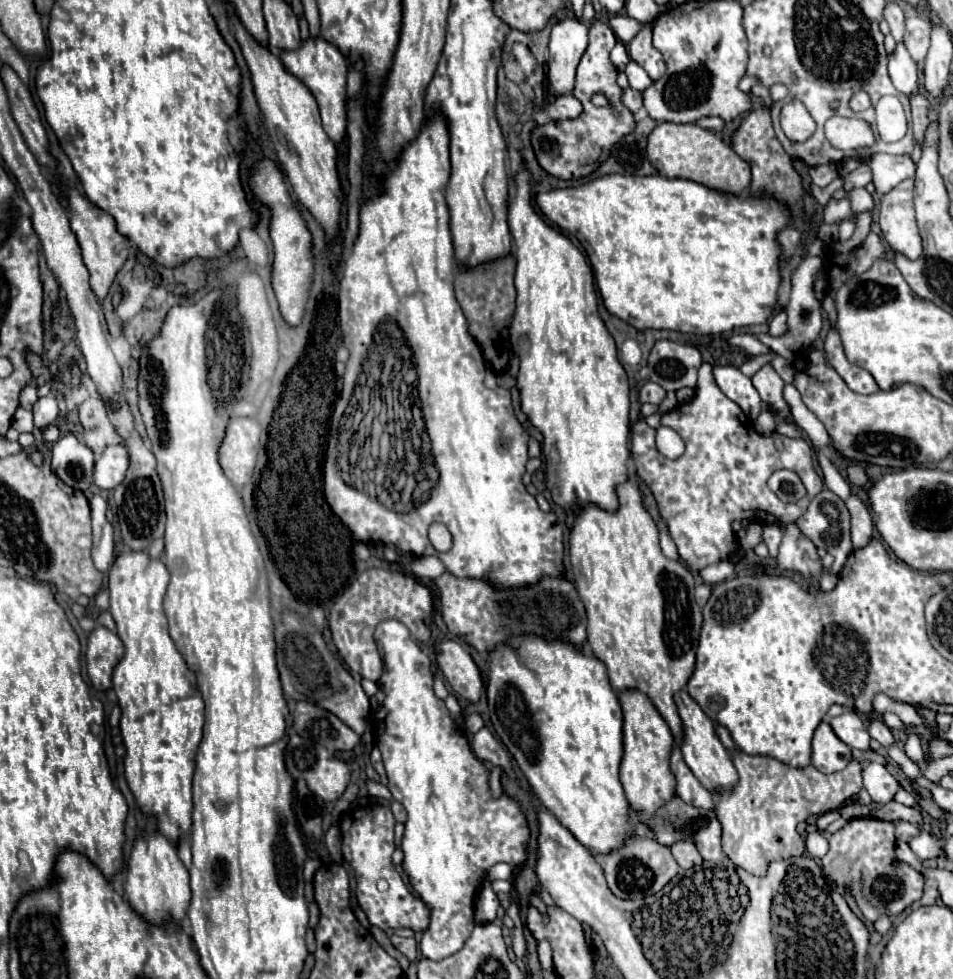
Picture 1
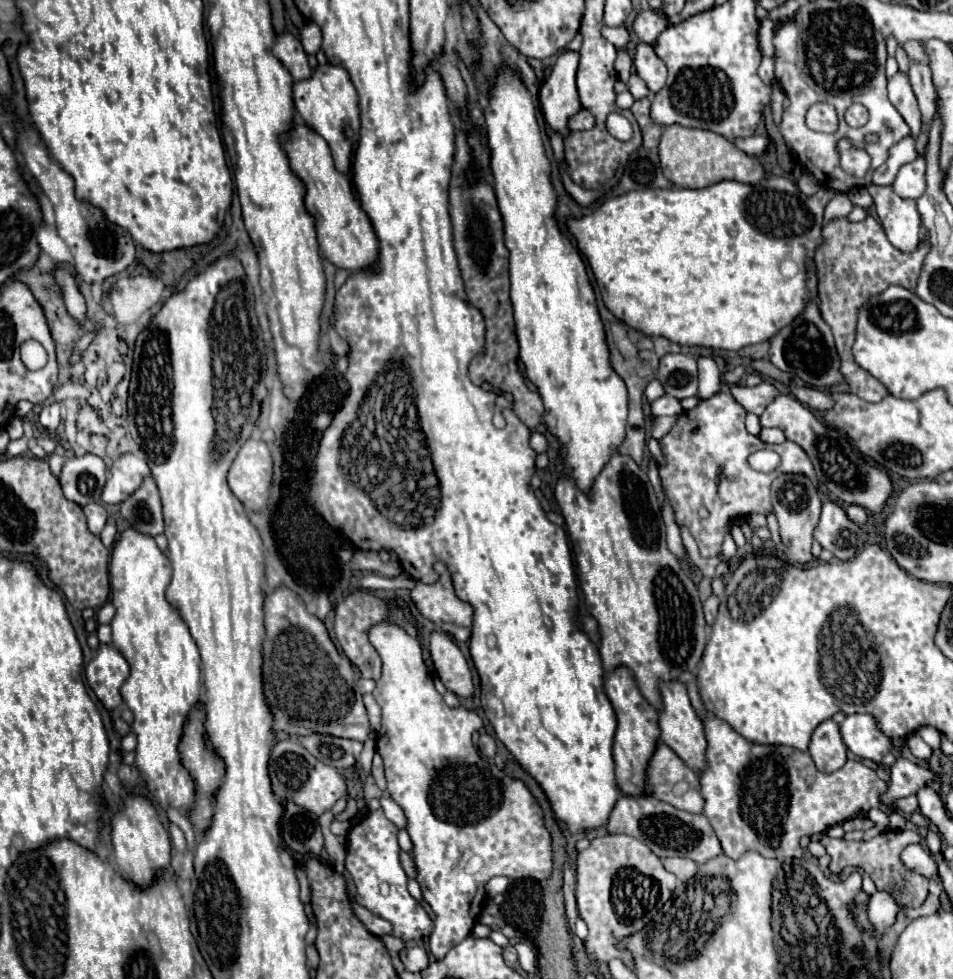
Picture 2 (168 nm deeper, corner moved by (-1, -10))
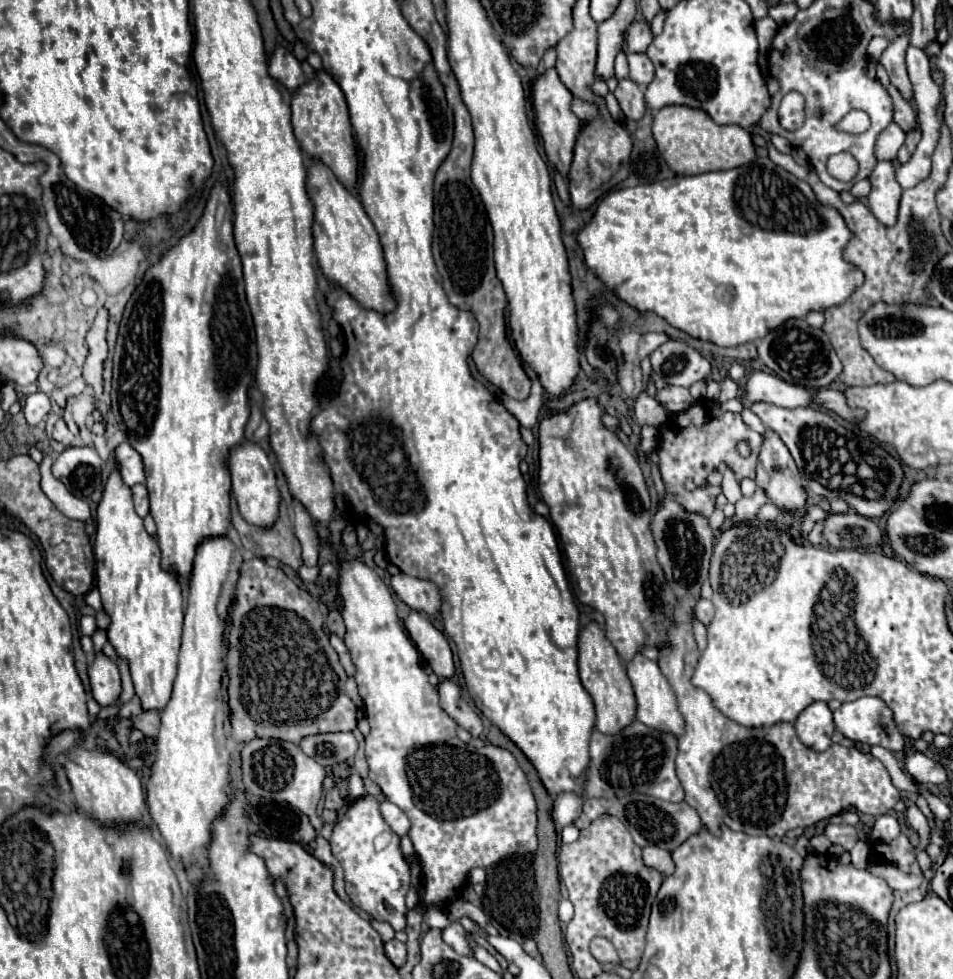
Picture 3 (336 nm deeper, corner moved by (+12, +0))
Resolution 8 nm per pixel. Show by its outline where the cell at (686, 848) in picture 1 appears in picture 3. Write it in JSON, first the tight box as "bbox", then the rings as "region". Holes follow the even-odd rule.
{"bbox":[643,847,675,875],"region":[[[645,847],[643,861],[647,867],[657,869],[661,875],[671,875],[675,871],[675,863],[671,859],[671,853],[661,847]]]}

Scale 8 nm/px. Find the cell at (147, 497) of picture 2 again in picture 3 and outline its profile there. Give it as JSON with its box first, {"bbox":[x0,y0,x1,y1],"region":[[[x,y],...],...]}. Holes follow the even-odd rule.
{"bbox":[133,485,149,517],"region":[[[133,485],[133,501],[135,501],[135,511],[139,517],[145,517],[149,513],[149,497],[147,497],[147,487],[145,485]]]}

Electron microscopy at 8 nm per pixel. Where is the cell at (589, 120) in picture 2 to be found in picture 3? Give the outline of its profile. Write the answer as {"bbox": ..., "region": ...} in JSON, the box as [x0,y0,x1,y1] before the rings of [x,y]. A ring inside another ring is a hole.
{"bbox":[571,99,597,121],"region":[[[573,99],[571,111],[573,111],[581,121],[589,121],[589,119],[593,119],[593,117],[597,115],[595,105],[591,105],[591,103],[587,103],[587,101],[581,101],[581,99]]]}

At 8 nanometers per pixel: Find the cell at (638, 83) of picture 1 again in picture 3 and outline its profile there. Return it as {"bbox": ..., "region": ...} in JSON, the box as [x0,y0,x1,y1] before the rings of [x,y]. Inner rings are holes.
{"bbox":[615,51,629,79],"region":[[[623,51],[615,59],[615,77],[617,79],[627,79],[629,77],[629,67],[627,67],[627,59],[625,59]]]}

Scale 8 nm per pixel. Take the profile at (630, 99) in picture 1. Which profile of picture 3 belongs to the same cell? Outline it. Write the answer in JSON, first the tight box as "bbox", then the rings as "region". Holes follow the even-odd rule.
{"bbox":[615,79,645,121],"region":[[[623,79],[619,81],[617,89],[615,89],[615,97],[621,105],[621,111],[627,119],[639,121],[645,113],[645,97],[643,97],[643,89],[631,81],[631,79]]]}

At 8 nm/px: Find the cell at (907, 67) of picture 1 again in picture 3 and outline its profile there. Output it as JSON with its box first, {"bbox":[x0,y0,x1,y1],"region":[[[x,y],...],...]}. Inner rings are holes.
{"bbox":[877,65,915,131],"region":[[[877,65],[877,79],[879,79],[879,83],[887,89],[887,93],[891,95],[895,123],[897,123],[903,131],[913,129],[913,125],[915,125],[915,113],[913,113],[913,107],[909,105],[909,101],[903,99],[903,95],[901,95],[899,89],[891,83],[891,79],[887,77],[887,73],[885,73],[885,69],[883,69],[881,65]]]}

